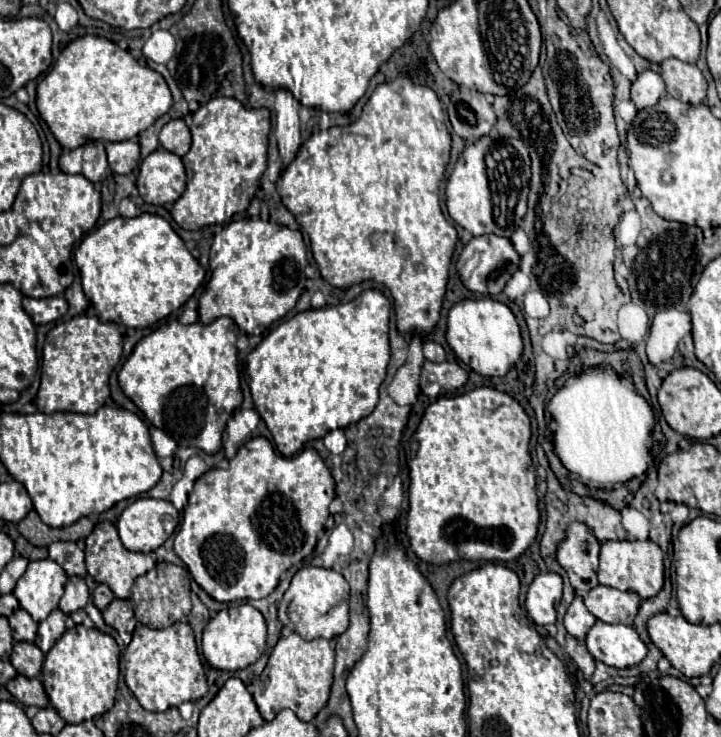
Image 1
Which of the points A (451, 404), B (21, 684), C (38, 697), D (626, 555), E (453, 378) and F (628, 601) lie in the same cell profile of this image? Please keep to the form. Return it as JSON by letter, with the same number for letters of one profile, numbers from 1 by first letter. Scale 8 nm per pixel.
{"A":1,"B":2,"C":2,"D":3,"E":4,"F":5}

